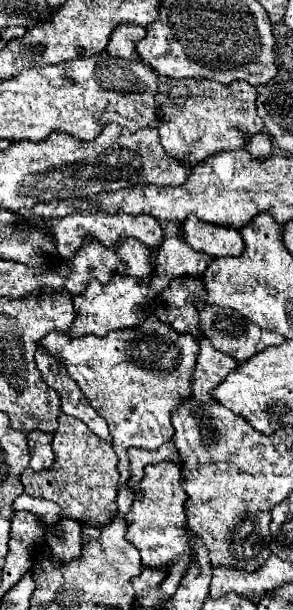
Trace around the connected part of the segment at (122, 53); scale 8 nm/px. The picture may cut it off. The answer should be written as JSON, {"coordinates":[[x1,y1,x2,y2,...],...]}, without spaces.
{"coordinates":[[126,23,126,25,118,25,112,35,110,35,110,41,108,41,108,47,106,51,110,55,116,55,120,59,126,59,126,61,140,61,140,55,136,53,136,43,142,41,142,37,146,35,146,29,140,27,140,25,132,25,132,23]]}

